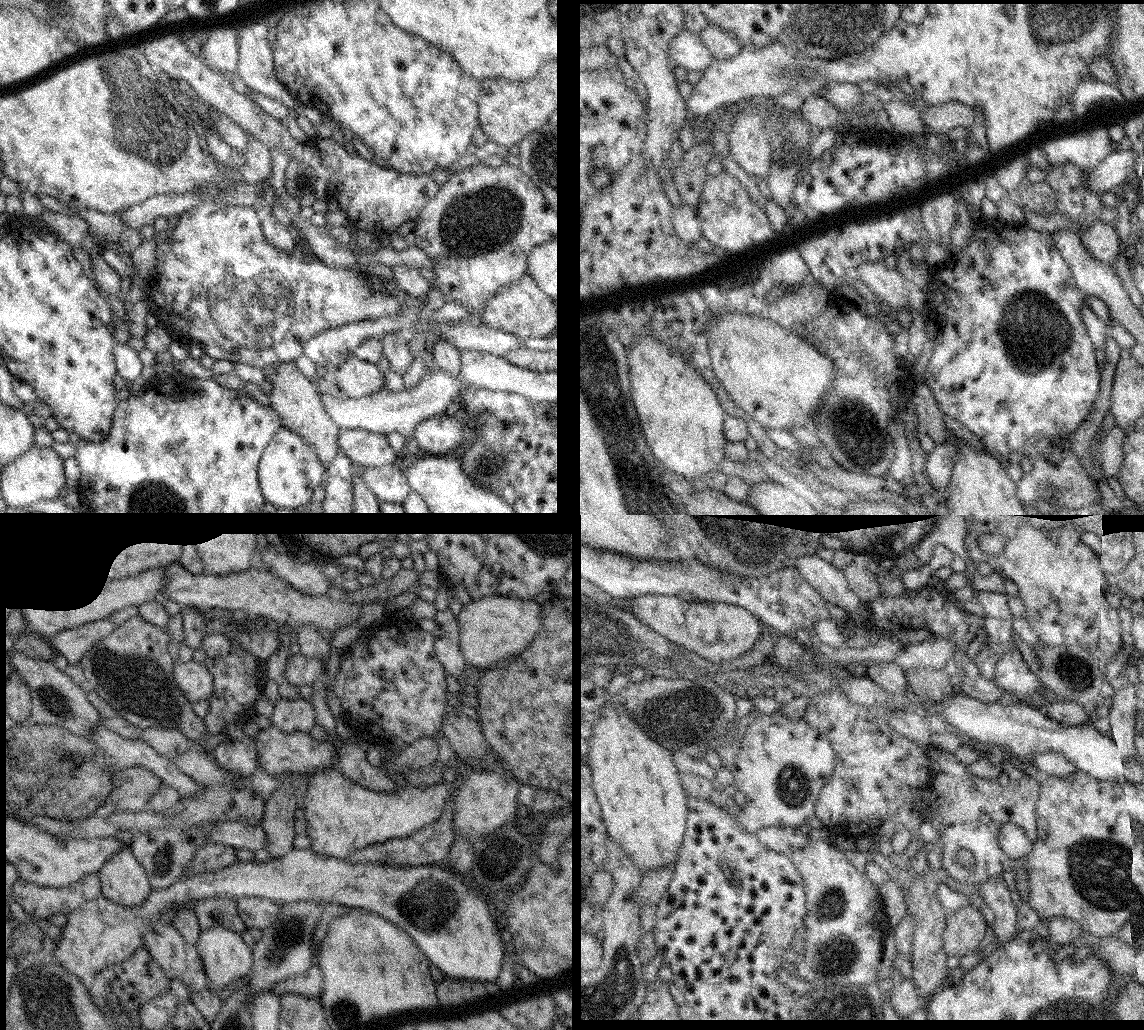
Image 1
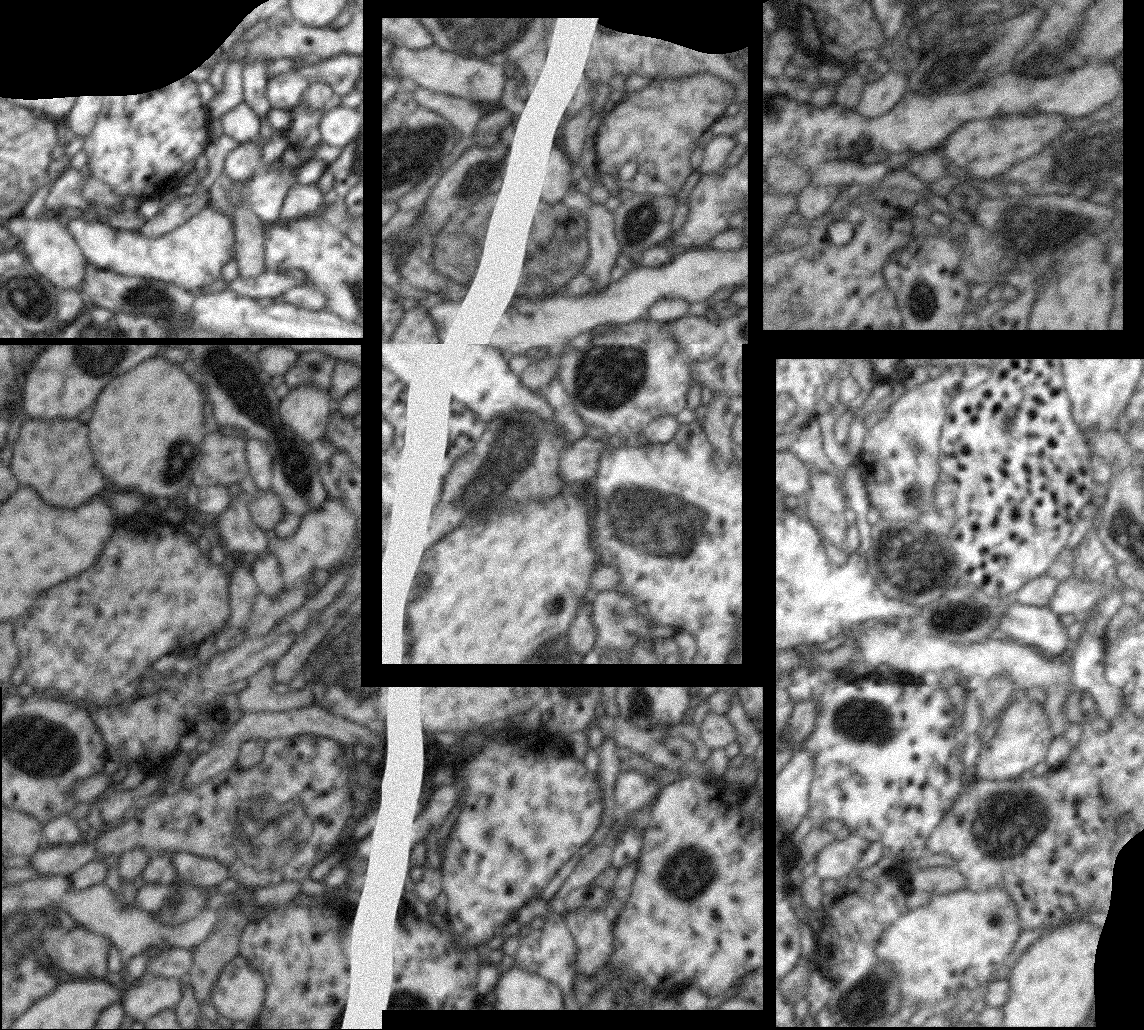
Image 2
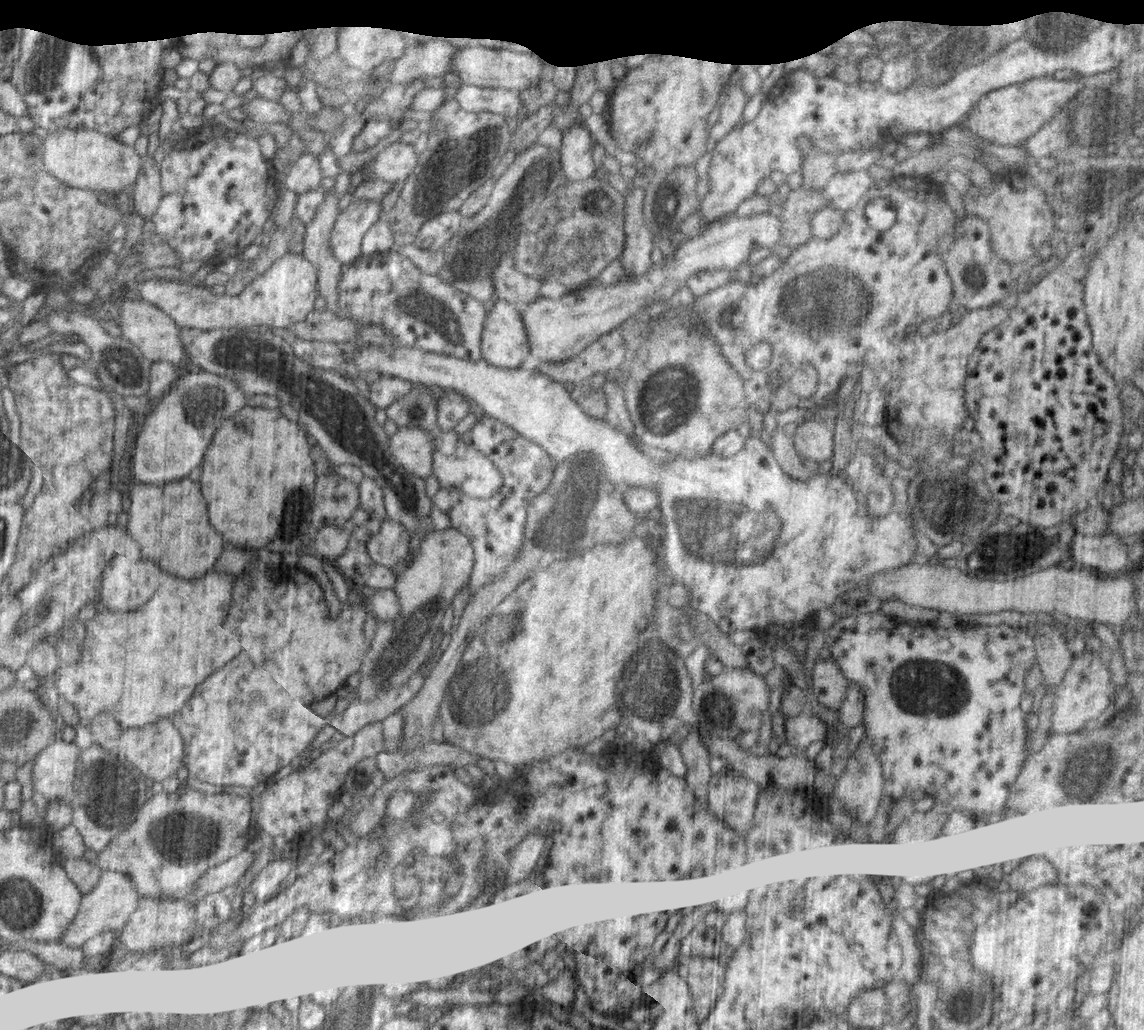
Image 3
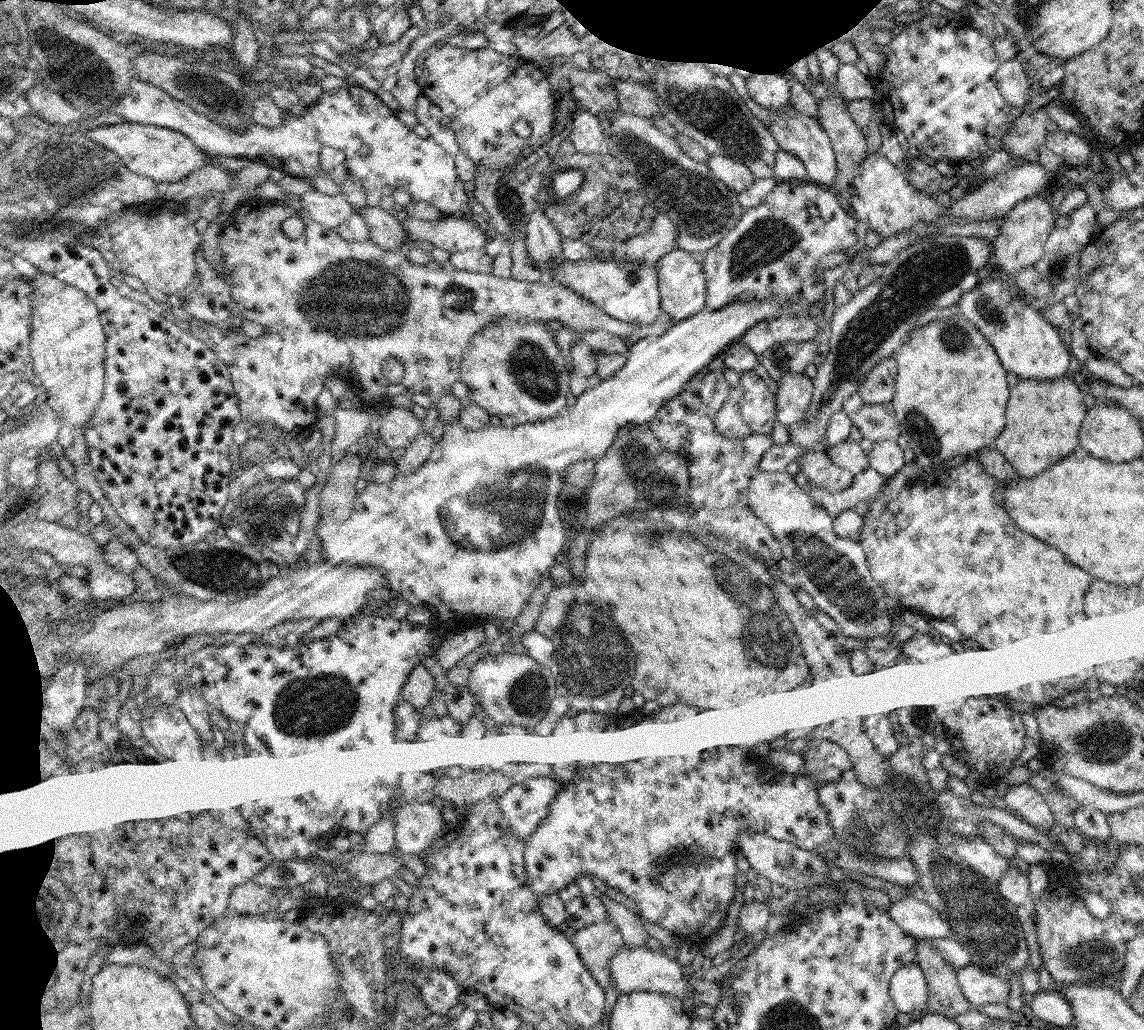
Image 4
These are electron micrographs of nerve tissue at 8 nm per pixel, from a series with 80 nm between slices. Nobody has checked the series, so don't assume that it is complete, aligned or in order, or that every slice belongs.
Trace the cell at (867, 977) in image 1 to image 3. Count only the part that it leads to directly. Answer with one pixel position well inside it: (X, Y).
(861, 299)

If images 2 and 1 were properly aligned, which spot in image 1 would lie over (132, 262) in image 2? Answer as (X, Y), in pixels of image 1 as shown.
(397, 819)

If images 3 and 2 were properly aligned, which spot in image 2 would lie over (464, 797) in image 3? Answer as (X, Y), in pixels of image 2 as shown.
(341, 770)

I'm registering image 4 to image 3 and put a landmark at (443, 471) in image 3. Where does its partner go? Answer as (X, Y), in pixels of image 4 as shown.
(767, 415)

